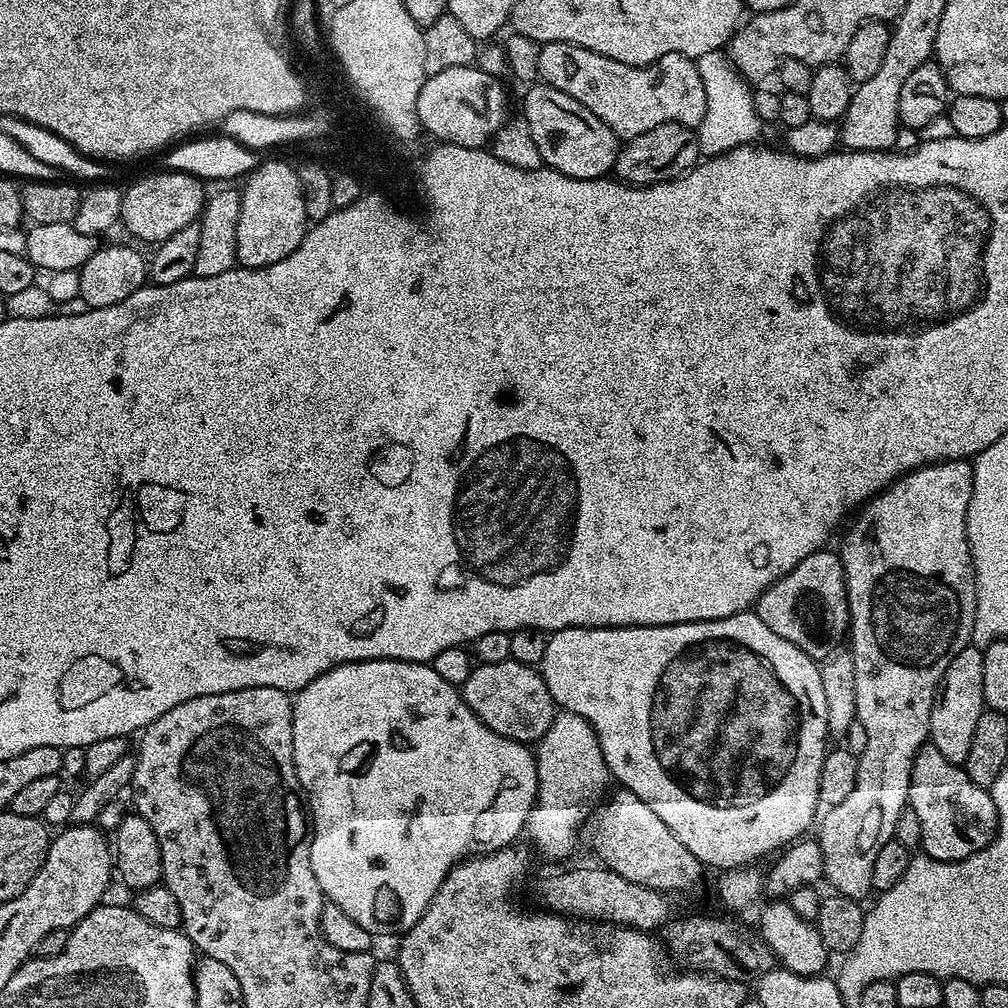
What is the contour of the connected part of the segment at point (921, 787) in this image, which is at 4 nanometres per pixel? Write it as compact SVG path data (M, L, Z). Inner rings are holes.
M930 742L918 750L912 763L908 802L914 814L918 814L918 822L922 822L920 848L923 855L935 860L965 860L991 844L996 837L998 814L991 791L970 782L963 767L942 758Z

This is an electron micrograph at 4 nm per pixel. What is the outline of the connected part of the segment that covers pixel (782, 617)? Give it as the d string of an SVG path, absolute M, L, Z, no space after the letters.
M821 550L802 558L794 570L770 585L756 599L756 617L774 634L794 642L807 656L823 662L845 643L850 632L848 619L848 582L844 579L844 567L835 551Z

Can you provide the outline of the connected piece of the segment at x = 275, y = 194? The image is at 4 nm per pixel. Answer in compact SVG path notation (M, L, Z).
M265 159L256 165L243 184L240 192L242 210L238 210L237 265L241 268L265 268L274 262L282 262L286 254L298 250L310 224L302 202L300 173L284 160Z

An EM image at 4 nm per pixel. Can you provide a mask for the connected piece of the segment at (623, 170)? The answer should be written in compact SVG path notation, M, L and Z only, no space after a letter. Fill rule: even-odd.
M666 122L638 134L632 140L625 140L616 154L615 179L625 184L661 184L667 180L677 180L684 173L695 168L701 159L700 143L693 129L678 122Z

